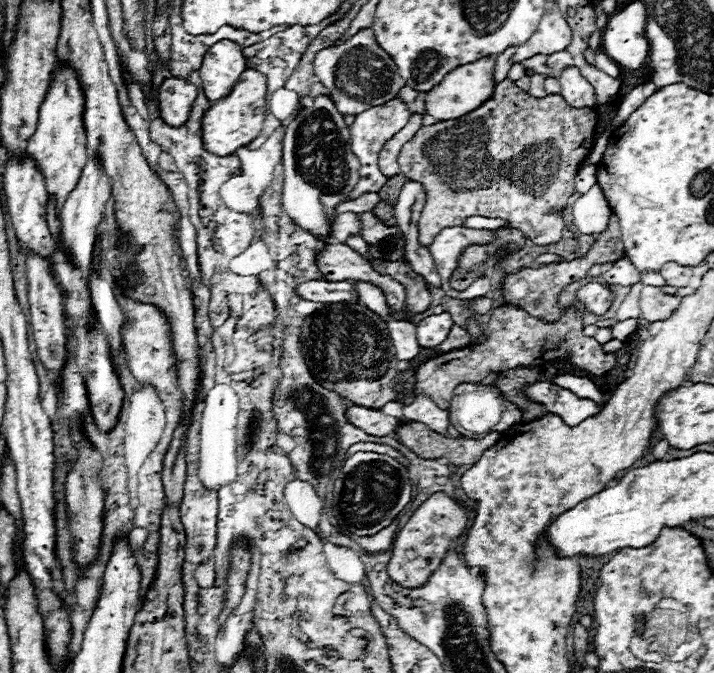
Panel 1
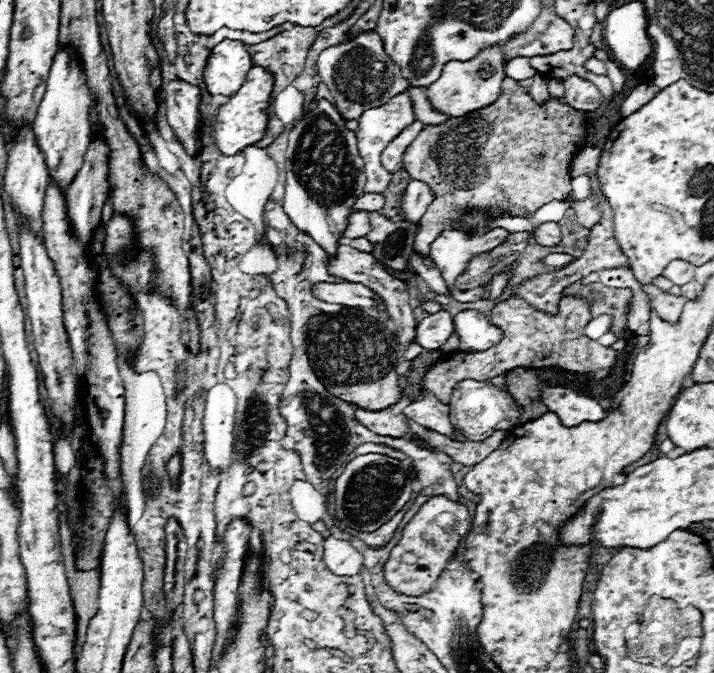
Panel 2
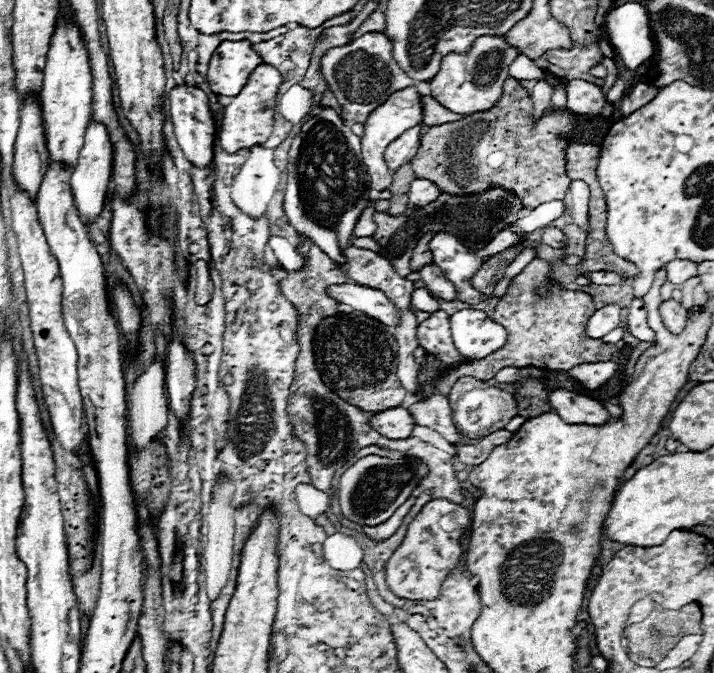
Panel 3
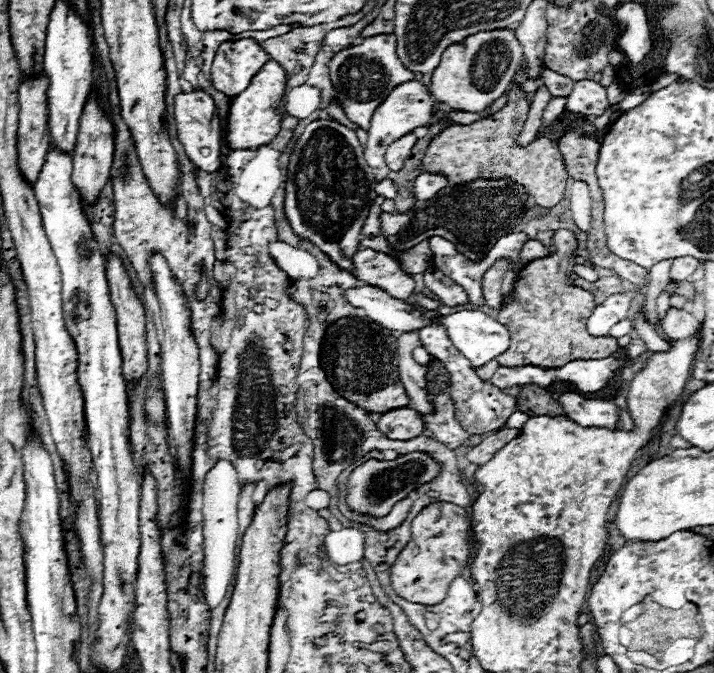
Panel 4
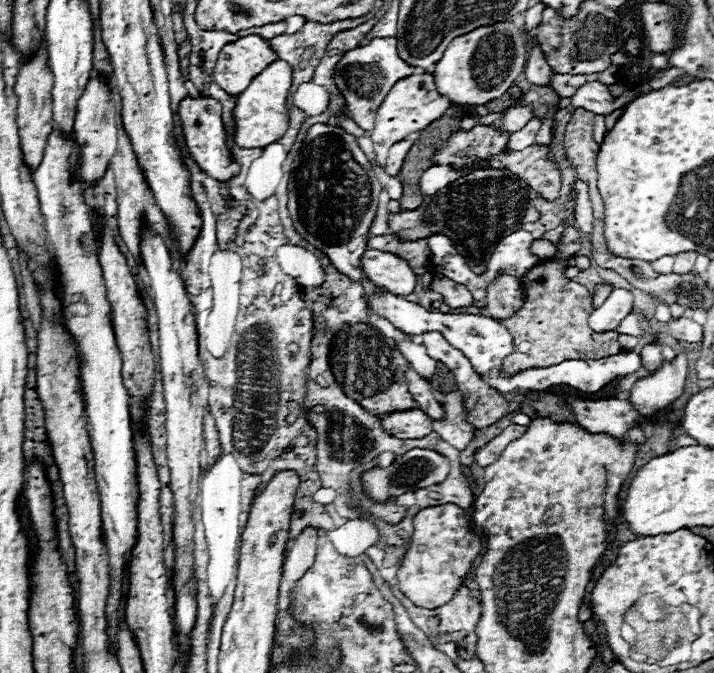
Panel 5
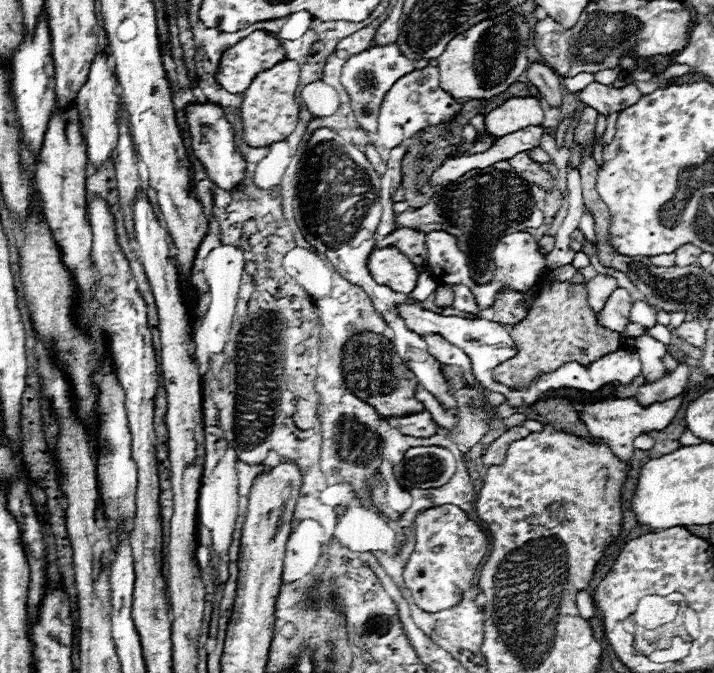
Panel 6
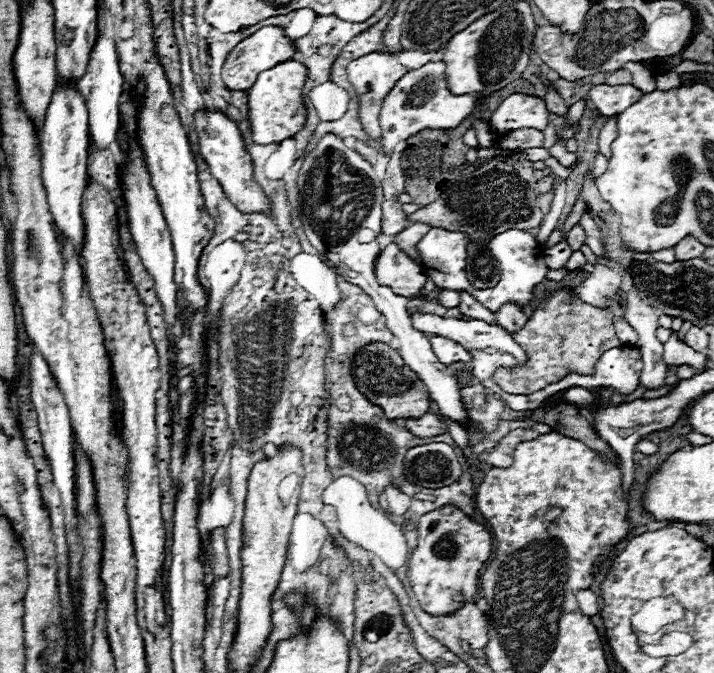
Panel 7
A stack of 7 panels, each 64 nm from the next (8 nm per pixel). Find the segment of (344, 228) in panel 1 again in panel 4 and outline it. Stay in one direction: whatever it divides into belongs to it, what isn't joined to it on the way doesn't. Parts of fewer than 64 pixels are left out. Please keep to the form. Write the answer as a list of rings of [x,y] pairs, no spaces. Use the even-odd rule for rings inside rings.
[[[382,196],[374,200],[374,204],[370,208],[370,218],[366,220],[366,224],[362,228],[362,236],[378,236],[382,232],[382,226],[380,226],[380,214],[382,214],[382,210],[380,210],[380,206],[382,206],[384,200],[386,198],[382,198]]]

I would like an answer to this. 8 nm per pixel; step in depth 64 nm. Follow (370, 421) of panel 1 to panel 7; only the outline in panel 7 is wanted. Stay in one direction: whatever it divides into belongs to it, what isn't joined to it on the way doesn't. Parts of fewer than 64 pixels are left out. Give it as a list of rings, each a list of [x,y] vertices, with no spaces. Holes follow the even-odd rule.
[[[426,414],[422,418],[408,418],[404,420],[404,426],[422,438],[432,438],[432,436],[440,436],[448,432],[448,424],[446,420],[440,420],[436,414]]]

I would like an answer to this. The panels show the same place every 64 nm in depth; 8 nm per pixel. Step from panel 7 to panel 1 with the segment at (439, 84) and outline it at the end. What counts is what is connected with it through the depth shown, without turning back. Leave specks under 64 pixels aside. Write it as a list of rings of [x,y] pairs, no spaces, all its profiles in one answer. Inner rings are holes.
[[[394,98],[394,100],[388,100],[386,104],[382,106],[374,106],[362,114],[356,116],[354,124],[350,126],[350,134],[352,134],[352,152],[360,158],[360,182],[356,186],[356,190],[350,194],[350,198],[356,198],[360,194],[366,194],[366,192],[378,192],[386,182],[388,178],[382,176],[380,168],[378,168],[378,152],[382,150],[382,144],[386,144],[386,140],[390,140],[390,136],[394,136],[396,132],[400,132],[408,120],[410,120],[412,112],[406,108],[406,104],[400,100],[400,98]]]

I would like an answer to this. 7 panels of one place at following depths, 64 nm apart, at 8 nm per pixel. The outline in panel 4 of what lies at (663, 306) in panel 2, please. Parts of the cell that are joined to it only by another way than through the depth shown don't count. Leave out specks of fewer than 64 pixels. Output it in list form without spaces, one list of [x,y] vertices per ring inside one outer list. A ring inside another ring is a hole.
[[[670,308],[666,318],[662,320],[664,332],[668,334],[668,338],[672,340],[682,340],[682,338],[690,338],[698,332],[698,320],[692,318],[688,312],[684,310],[674,310]]]

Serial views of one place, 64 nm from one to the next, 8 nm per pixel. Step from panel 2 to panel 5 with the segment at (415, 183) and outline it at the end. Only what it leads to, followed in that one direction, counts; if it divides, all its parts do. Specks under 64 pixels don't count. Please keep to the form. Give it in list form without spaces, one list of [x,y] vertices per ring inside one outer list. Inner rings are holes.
[[[446,164],[446,166],[432,166],[424,172],[422,180],[420,180],[420,188],[424,194],[434,194],[438,192],[438,188],[444,188],[446,184],[454,182],[458,176],[462,176],[462,170],[456,170],[454,166]]]

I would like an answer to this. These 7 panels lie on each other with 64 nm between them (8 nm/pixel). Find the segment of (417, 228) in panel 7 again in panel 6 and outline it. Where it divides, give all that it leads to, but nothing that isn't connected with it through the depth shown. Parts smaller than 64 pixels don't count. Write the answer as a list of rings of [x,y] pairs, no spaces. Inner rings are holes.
[[[400,228],[396,232],[392,232],[388,238],[384,240],[376,240],[376,246],[396,246],[404,256],[410,258],[410,262],[424,272],[426,270],[426,236],[418,230],[410,230],[410,228]]]

